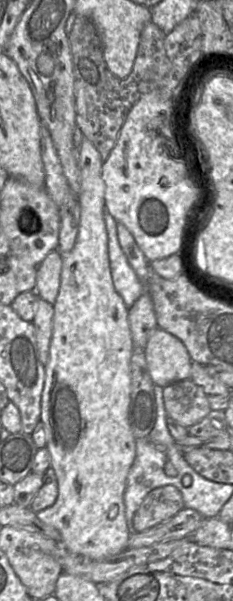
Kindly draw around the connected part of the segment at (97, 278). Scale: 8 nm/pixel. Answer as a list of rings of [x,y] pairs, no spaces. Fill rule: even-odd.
[[[84,137],[78,159],[78,234],[74,247],[62,254],[60,287],[53,304],[52,337],[41,398],[40,421],[44,425],[50,465],[58,481],[58,496],[52,506],[36,513],[43,523],[60,532],[61,542],[69,551],[92,560],[109,559],[128,547],[131,531],[125,515],[124,492],[129,470],[136,457],[136,439],[129,424],[133,340],[128,320],[129,309],[115,290],[111,277],[104,220],[103,162],[92,142]]]

